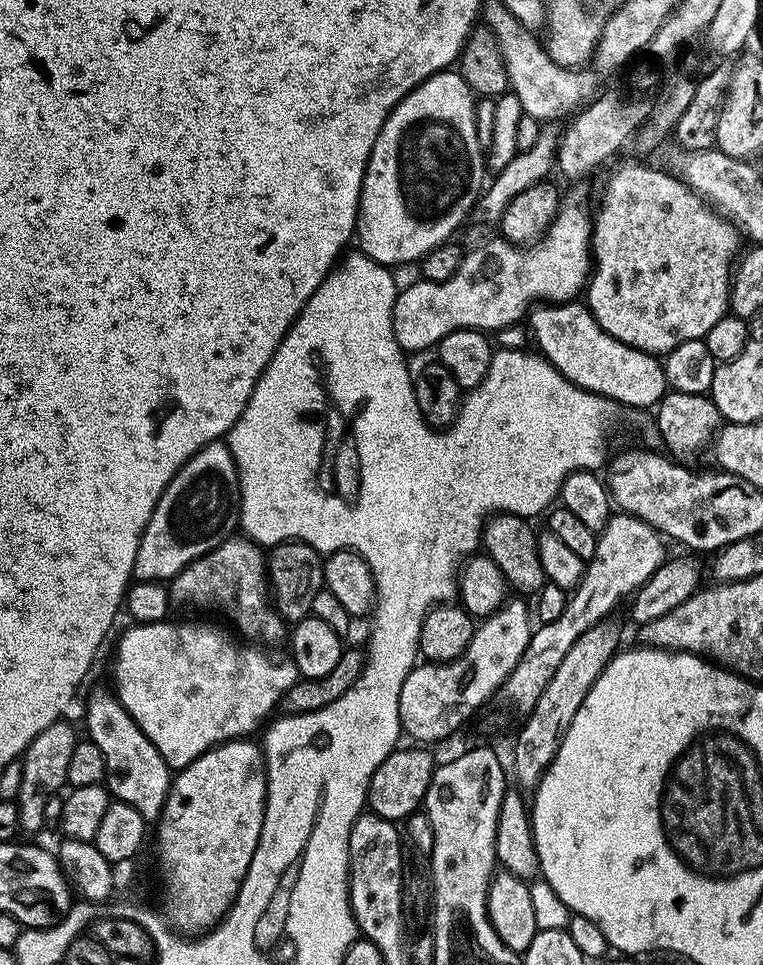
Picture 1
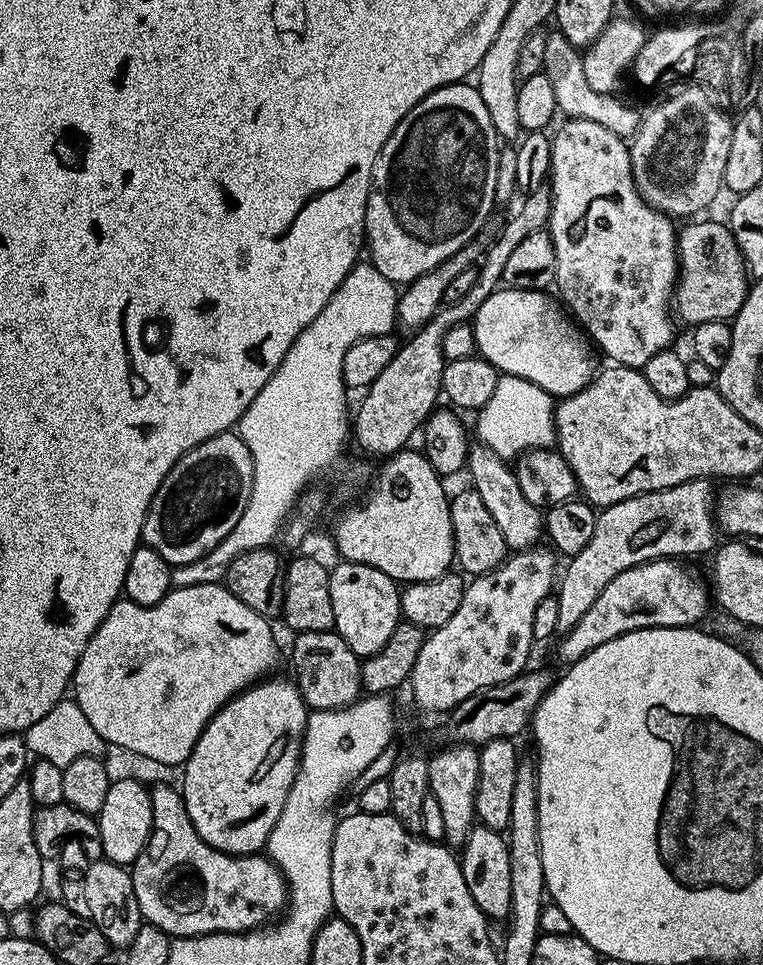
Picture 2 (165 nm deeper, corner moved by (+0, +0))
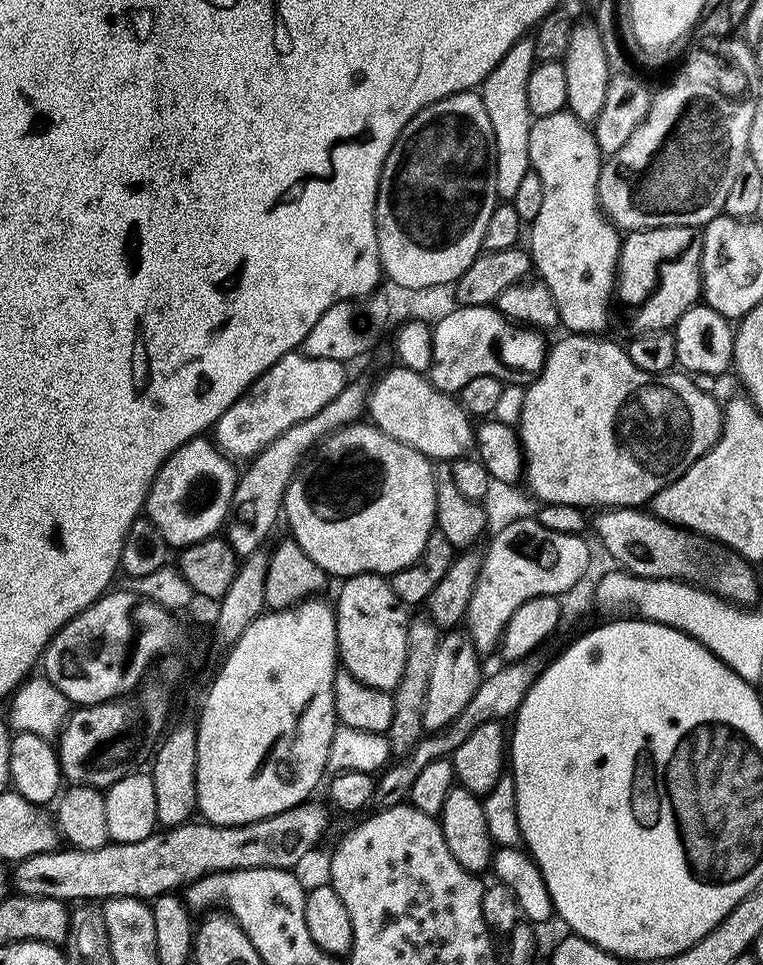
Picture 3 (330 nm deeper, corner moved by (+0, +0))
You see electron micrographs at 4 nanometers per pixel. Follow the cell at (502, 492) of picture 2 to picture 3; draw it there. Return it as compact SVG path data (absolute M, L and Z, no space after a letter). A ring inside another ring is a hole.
M395 366L368 393L367 415L390 438L418 450L433 462L451 462L473 447L474 424L455 395L440 392L423 372Z

